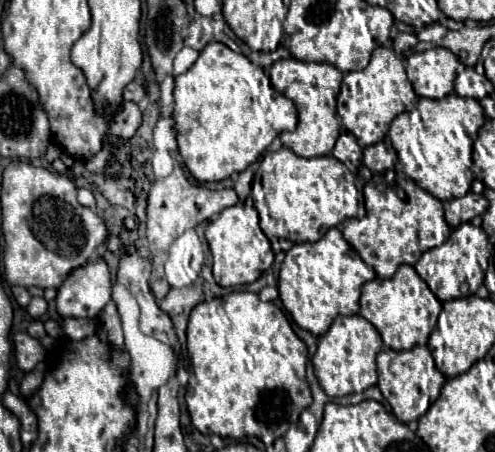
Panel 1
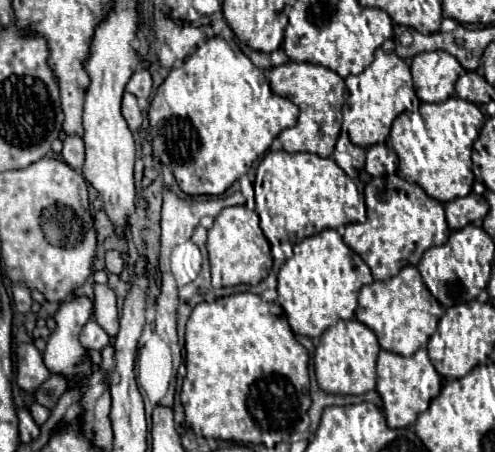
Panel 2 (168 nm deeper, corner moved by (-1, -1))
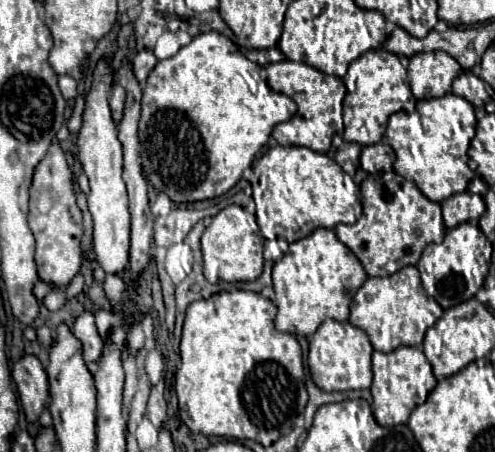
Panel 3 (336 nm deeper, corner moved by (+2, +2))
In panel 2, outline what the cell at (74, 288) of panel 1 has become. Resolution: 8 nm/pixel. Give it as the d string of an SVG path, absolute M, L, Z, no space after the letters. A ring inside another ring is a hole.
M80 295L80 297L74 297L70 301L64 301L56 315L54 315L54 321L56 321L56 331L50 335L48 339L48 345L46 345L46 351L44 351L44 363L48 367L48 371L52 373L64 373L68 377L76 377L76 375L90 375L90 363L86 359L86 349L78 343L78 335L80 335L80 329L82 325L86 325L86 321L92 317L92 309L94 309L94 303L90 297L86 295Z

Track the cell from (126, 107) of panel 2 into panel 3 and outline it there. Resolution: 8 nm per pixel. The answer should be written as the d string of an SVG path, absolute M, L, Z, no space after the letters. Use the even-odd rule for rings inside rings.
M115 82L111 88L111 96L109 96L109 108L111 108L111 116L115 122L119 122L123 116L123 104L125 104L125 88Z

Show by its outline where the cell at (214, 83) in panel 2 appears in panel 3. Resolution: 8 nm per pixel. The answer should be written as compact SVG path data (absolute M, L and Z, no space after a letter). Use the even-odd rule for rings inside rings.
M215 30L195 36L173 58L157 62L143 90L139 120L141 166L153 188L177 204L187 204L217 198L241 180L243 172L253 164L255 154L269 142L273 128L295 114L295 102L271 90L259 72L261 66L247 60L227 36Z

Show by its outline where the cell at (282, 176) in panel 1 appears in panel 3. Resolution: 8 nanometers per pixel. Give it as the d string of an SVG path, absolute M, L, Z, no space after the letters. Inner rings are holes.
M277 144L255 162L253 172L251 187L256 221L267 240L284 237L290 244L305 238L315 228L335 228L339 223L355 224L362 216L359 187L327 154L313 152L303 146Z

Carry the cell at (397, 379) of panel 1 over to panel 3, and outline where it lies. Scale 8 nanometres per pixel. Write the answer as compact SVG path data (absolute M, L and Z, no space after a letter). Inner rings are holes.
M399 346L397 350L385 354L385 352L373 352L373 384L371 384L371 396L373 396L373 416L381 426L397 426L405 424L409 420L411 410L424 403L434 389L437 382L432 372L423 348L421 346Z

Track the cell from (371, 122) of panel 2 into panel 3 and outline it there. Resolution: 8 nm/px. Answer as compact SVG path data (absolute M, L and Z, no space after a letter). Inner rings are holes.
M369 50L367 54L359 56L355 62L351 62L347 76L345 76L347 96L343 100L343 120L345 120L345 142L357 142L361 146L377 144L387 128L387 120L391 114L399 110L415 110L415 96L411 94L407 70L403 68L397 54L391 54L387 50Z

